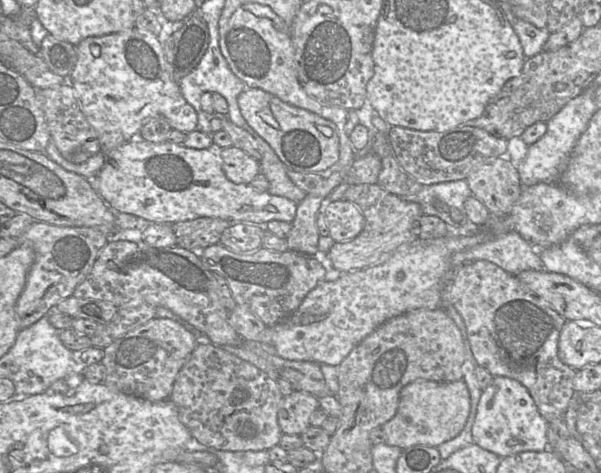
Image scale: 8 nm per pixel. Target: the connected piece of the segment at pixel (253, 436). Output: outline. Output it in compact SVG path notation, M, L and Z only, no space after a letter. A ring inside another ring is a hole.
M199 342L178 373L170 399L177 407L180 421L193 438L208 449L220 451L261 451L279 444L282 432L278 410L283 400L277 380L253 364L229 353L211 342Z

